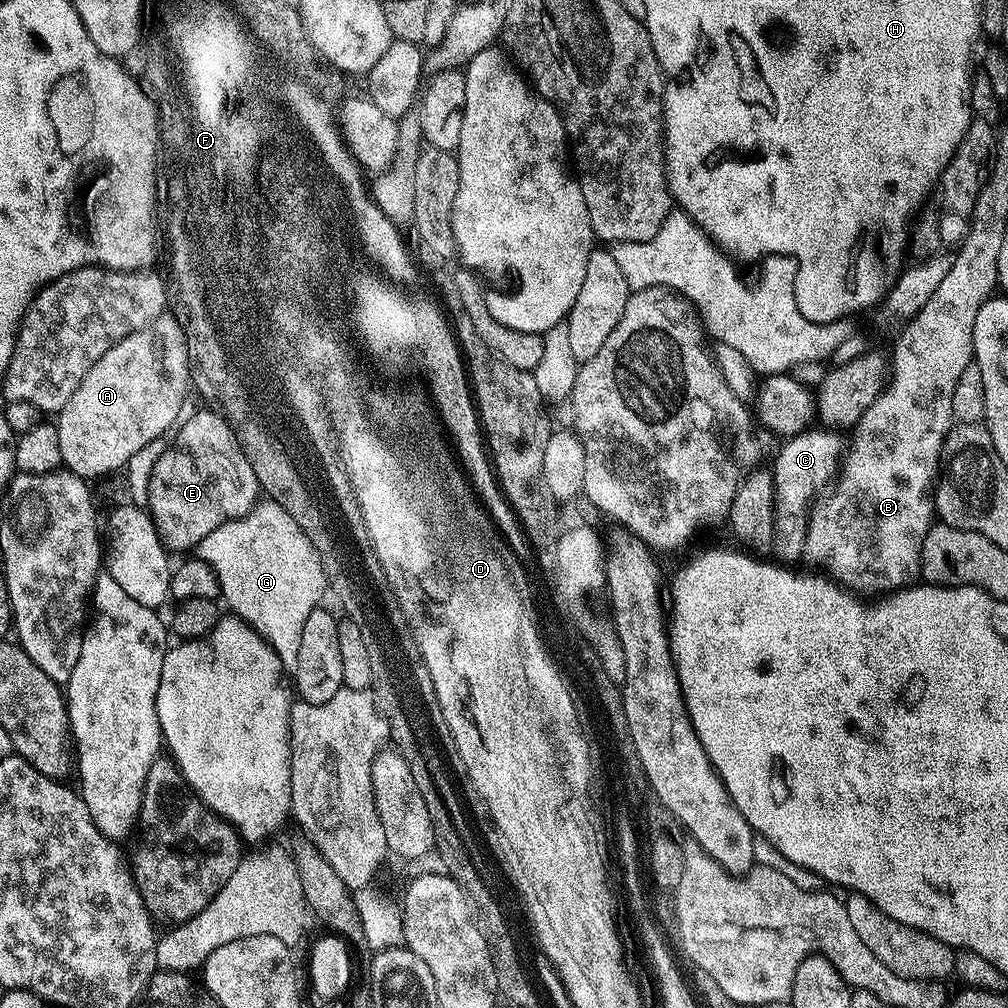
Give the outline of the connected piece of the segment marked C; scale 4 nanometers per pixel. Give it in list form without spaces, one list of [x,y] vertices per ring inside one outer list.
[[[814,428],[804,429],[803,432],[800,432],[796,436],[791,436],[788,439],[785,439],[781,444],[783,444],[782,448],[779,450],[775,460],[774,466],[771,467],[772,473],[772,547],[770,549],[771,557],[782,564],[791,564],[790,562],[797,560],[803,555],[804,548],[804,538],[805,538],[805,530],[807,528],[807,512],[808,512],[808,504],[802,500],[802,498],[811,501],[813,499],[812,494],[815,492],[816,488],[824,485],[825,486],[833,479],[833,476],[837,473],[840,465],[840,455],[842,452],[842,444],[840,448],[840,440],[837,436],[839,436],[835,431],[827,430],[824,428],[817,428],[818,430],[814,430]]]

